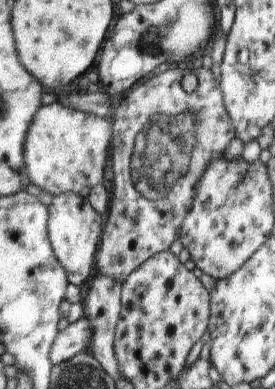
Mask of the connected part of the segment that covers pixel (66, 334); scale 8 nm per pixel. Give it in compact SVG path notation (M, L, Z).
M81 317L59 331L49 351L52 366L74 360L74 356L90 344L92 328L87 317Z

